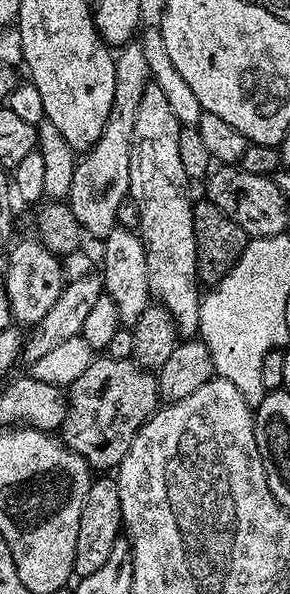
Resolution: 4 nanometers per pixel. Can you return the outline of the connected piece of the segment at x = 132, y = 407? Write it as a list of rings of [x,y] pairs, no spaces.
[[[95,356],[94,361],[68,387],[66,418],[60,426],[60,440],[90,464],[91,470],[110,471],[128,455],[140,427],[159,408],[158,379],[131,359]]]

